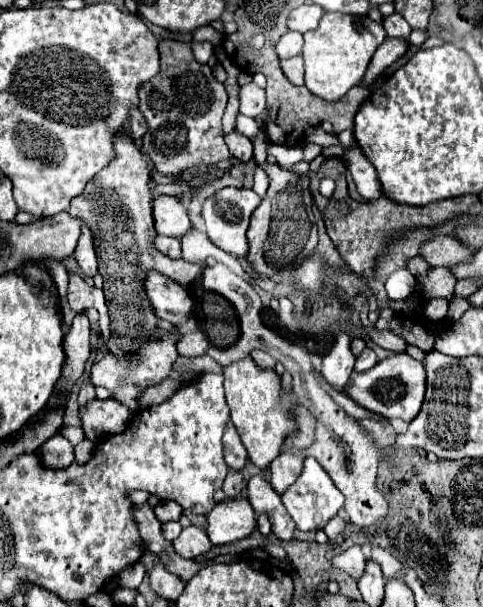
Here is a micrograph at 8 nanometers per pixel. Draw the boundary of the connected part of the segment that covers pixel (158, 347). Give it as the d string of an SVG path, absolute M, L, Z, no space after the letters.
M170 333L166 335L162 341L148 341L140 347L138 353L134 355L126 355L122 359L118 359L116 355L112 353L106 353L98 363L92 365L92 381L96 385L102 385L106 389L112 391L112 397L114 399L122 399L122 403L126 403L132 411L138 411L138 391L142 391L142 387L148 387L148 385L154 385L154 383L160 383L162 379L166 377L172 377L174 371L172 371L172 363L176 361L178 357L178 351L176 351L176 339L178 339L178 333Z

